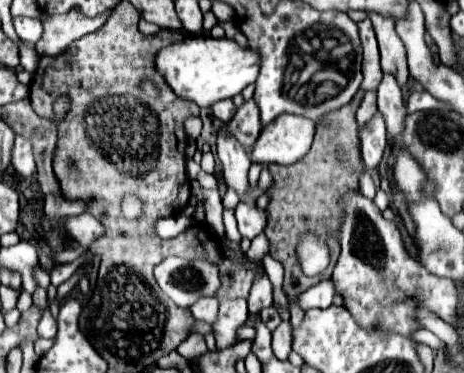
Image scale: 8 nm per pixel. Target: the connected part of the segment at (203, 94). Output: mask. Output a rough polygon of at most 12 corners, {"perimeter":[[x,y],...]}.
{"perimeter":[[185,37],[155,53],[177,97],[211,107],[255,83],[259,55]]}

